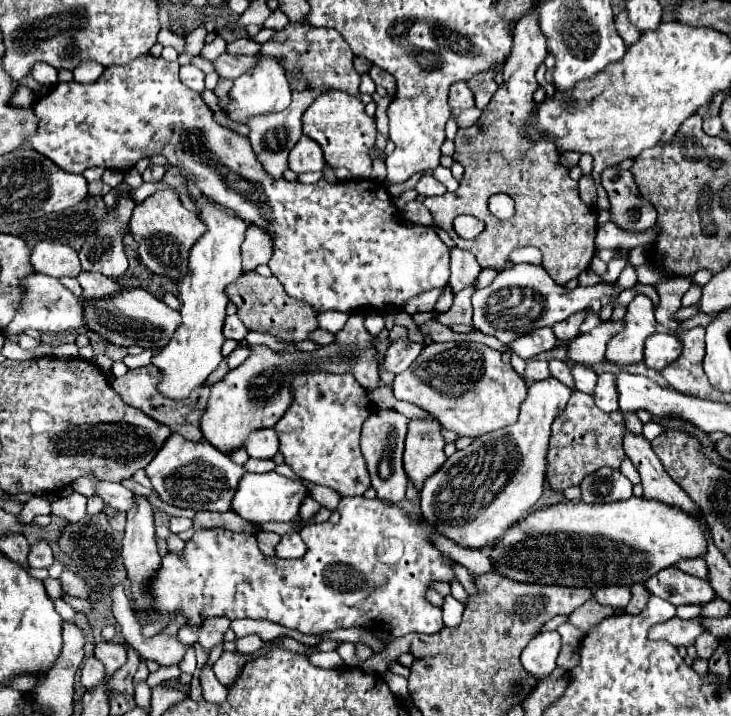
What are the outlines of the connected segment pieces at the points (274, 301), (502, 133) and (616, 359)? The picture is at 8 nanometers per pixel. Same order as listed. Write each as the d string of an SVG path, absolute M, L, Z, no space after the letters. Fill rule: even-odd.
M246 272L226 288L226 294L238 306L238 316L250 330L268 332L280 340L298 342L298 340L306 340L308 334L318 328L316 312L308 304L302 304L300 300L288 296L282 284L276 280L276 276L264 278L256 272Z
M530 8L514 30L514 46L504 64L504 82L496 90L490 106L482 112L478 122L470 128L458 130L454 144L454 160L464 166L464 176L456 192L426 198L424 206L432 212L434 222L444 228L454 244L476 256L482 268L494 268L496 272L506 268L508 256L514 248L536 246L542 252L542 266L554 278L556 284L566 284L578 278L582 270L590 266L596 246L598 212L580 200L578 182L570 178L568 168L558 164L558 148L550 140L526 140L524 128L534 116L534 92L538 90L536 68L546 58L546 36L538 28L538 12ZM496 192L504 192L514 198L516 214L510 220L498 220L488 210L488 198ZM460 214L470 214L486 222L486 230L474 240L464 240L454 232L452 220Z
M638 294L626 310L624 316L624 328L618 336L614 336L608 344L606 358L620 368L626 364L634 364L642 360L642 348L648 336L656 334L656 318L654 318L654 306L648 296Z

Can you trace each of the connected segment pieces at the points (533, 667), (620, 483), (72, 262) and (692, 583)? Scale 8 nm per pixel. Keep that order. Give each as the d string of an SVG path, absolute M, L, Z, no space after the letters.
M540 632L524 648L520 660L522 660L522 666L532 676L542 680L556 668L558 652L560 652L560 636L558 636L558 632Z
M602 468L596 470L594 474L588 474L582 480L580 488L582 488L582 502L586 504L628 500L632 496L630 480L612 468Z
M38 242L32 248L32 256L30 256L30 264L36 272L46 274L46 276L54 276L54 278L62 278L62 276L76 276L82 266L78 260L78 252L66 244L60 242Z
M664 568L662 572L654 574L648 582L646 588L650 594L660 596L668 602L672 602L674 606L680 604L696 604L696 606L704 606L710 600L714 600L714 590L710 588L710 584L702 578L690 576L682 570L674 568Z

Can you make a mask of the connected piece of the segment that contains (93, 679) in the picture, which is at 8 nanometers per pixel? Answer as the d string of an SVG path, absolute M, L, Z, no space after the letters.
M94 656L86 658L82 664L82 676L80 676L84 688L94 688L98 684L102 684L106 680L106 668L100 660L96 660Z

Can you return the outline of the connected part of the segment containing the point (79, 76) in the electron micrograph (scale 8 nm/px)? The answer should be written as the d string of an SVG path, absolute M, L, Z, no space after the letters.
M84 62L80 68L74 70L74 80L80 84L94 84L102 72L104 68L98 66L96 62Z

